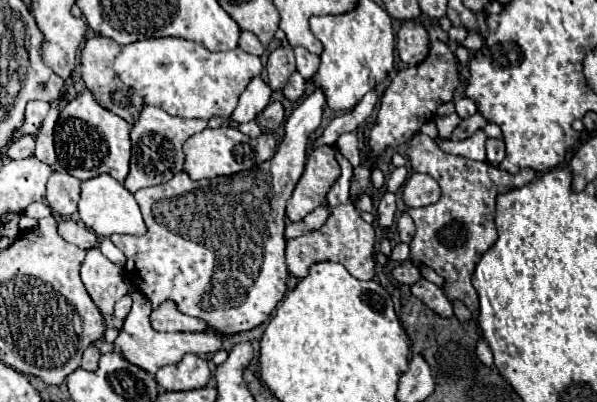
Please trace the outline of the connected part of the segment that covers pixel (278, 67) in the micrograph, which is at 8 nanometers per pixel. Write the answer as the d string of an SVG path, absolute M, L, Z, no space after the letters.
M283 44L269 54L267 72L269 72L271 90L281 90L285 86L287 78L295 72L295 56L293 56L293 48L289 44Z

